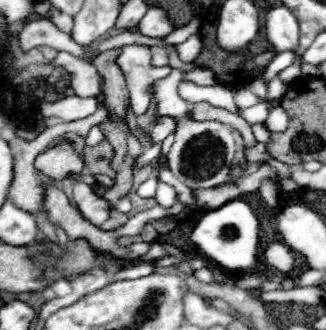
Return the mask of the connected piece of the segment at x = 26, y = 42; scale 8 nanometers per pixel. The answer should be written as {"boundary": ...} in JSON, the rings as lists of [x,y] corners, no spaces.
{"boundary":[[[51,20],[29,22],[19,32],[19,48],[23,52],[27,52],[27,50],[31,50],[35,46],[51,46],[55,50],[65,50],[65,52],[81,58],[81,60],[97,56],[97,54],[91,54],[91,48],[77,44],[69,34],[61,32]]]}

